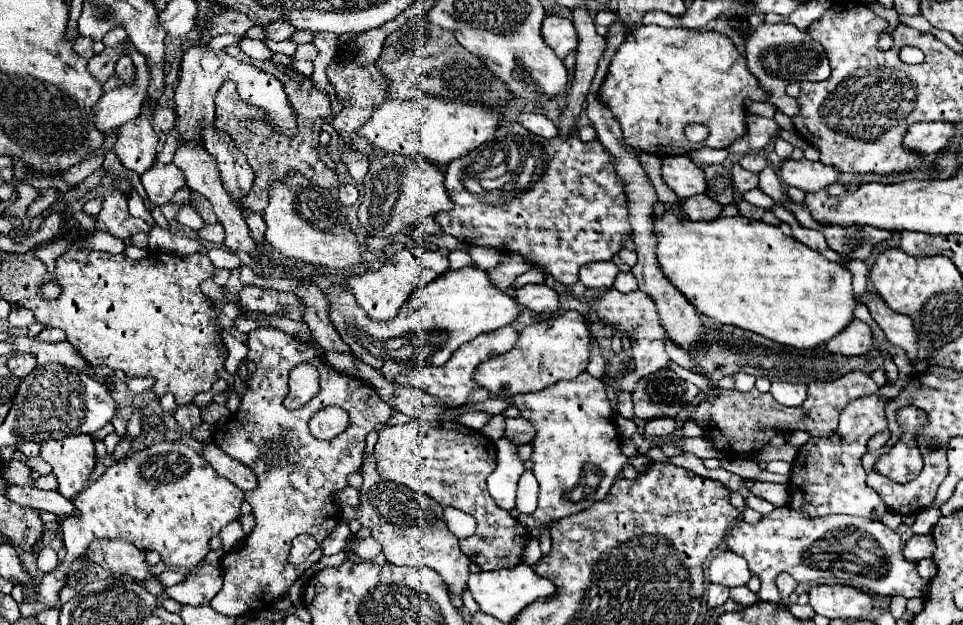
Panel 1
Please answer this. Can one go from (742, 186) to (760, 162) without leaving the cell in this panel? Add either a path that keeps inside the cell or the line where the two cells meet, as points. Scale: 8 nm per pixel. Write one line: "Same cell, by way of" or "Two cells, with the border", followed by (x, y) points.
Two cells, with the border (739, 163), (744, 169), (752, 171), (752, 173), (758, 174)

